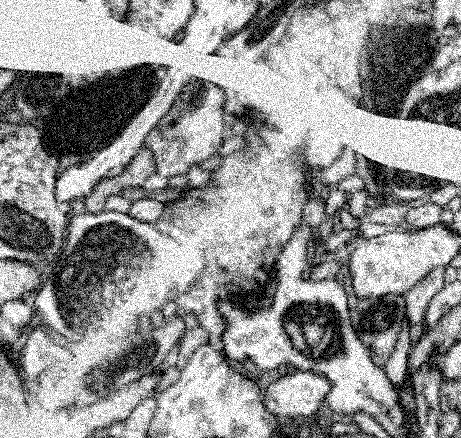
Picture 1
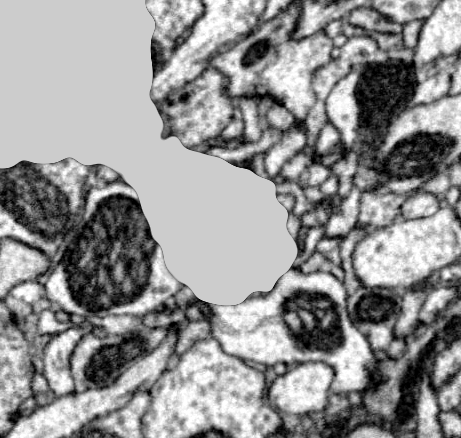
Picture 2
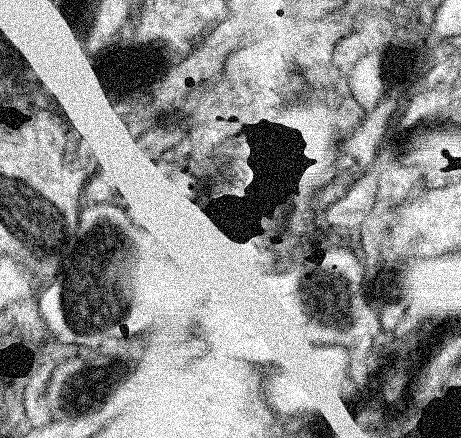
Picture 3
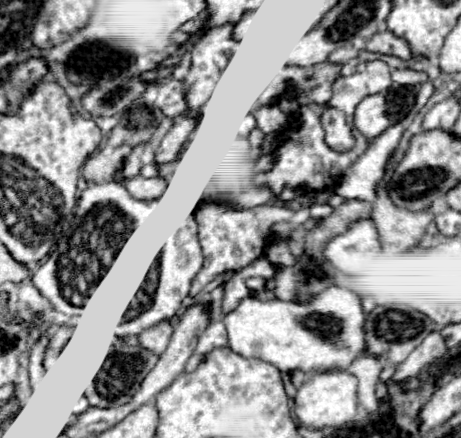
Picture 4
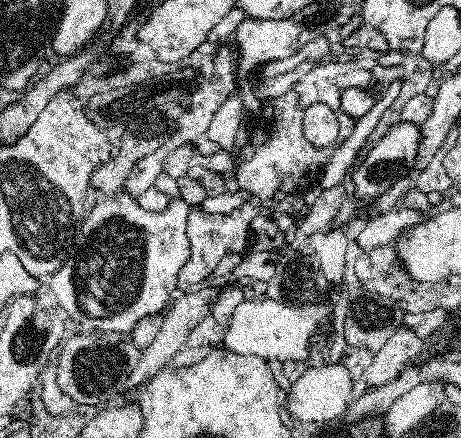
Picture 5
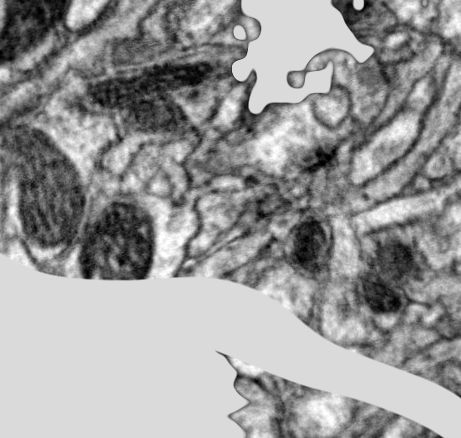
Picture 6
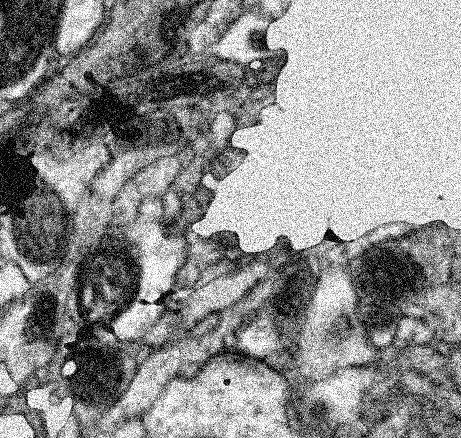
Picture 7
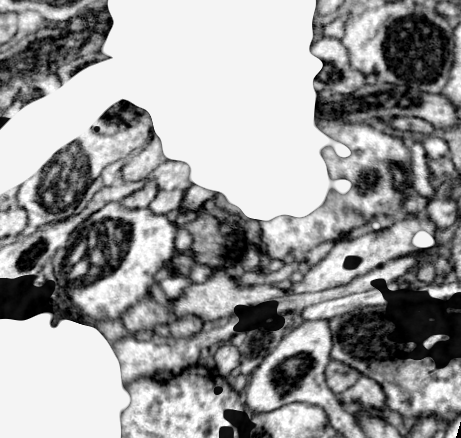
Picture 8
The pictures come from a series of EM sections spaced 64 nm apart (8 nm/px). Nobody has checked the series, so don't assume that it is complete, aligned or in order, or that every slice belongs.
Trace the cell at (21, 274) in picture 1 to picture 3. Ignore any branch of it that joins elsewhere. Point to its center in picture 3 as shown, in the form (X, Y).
(9, 283)

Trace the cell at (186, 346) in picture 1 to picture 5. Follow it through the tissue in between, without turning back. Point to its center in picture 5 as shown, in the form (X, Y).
(208, 333)

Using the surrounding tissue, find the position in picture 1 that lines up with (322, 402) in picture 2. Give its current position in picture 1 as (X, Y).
(325, 413)

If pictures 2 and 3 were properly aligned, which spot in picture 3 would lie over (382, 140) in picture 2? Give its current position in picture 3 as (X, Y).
(403, 113)

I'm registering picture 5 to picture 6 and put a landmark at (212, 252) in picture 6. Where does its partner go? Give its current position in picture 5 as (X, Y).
(199, 287)

